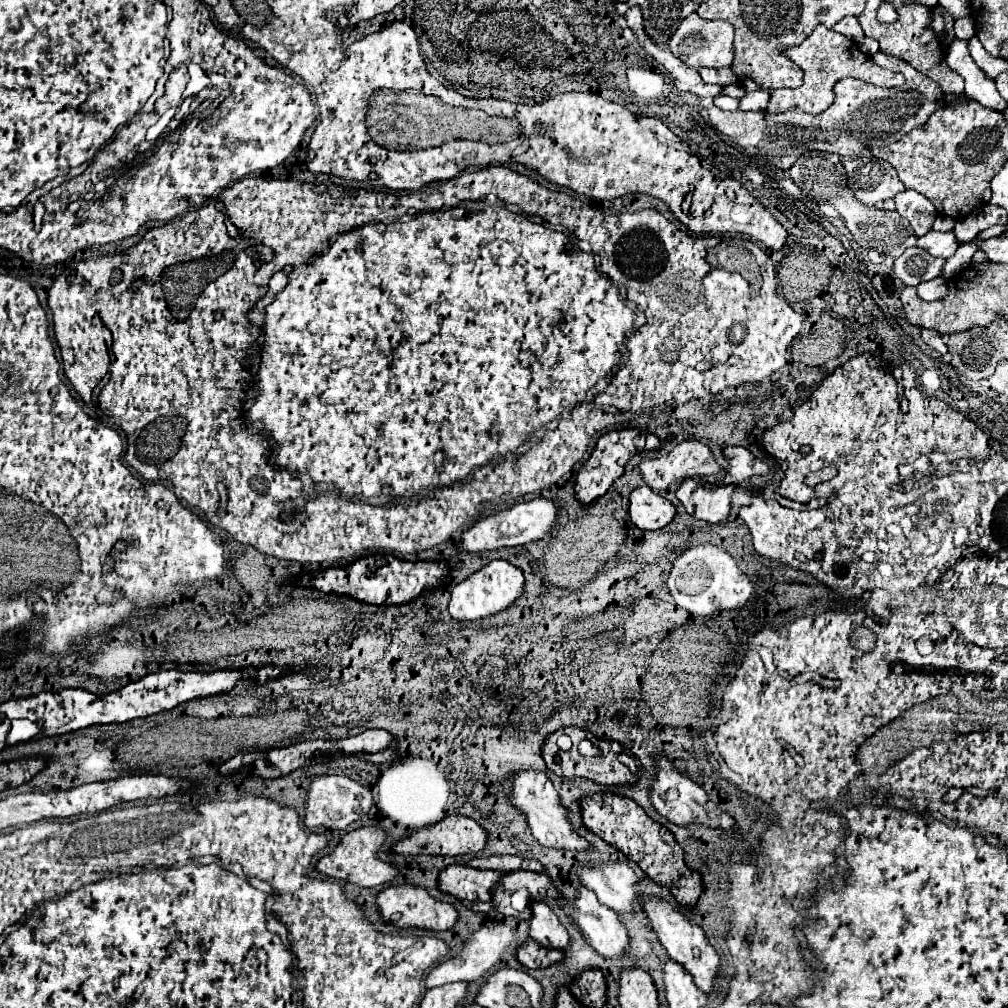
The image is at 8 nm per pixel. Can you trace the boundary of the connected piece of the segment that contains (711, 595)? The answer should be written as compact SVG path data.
M696 546L686 550L676 562L668 578L668 588L678 606L694 616L712 616L714 612L740 610L756 594L750 578L738 568L736 560L718 546Z

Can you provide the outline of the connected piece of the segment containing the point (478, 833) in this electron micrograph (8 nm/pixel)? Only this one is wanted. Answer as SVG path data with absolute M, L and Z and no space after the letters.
M446 816L444 820L414 832L412 836L398 842L392 850L398 854L440 854L440 856L462 856L462 854L478 854L488 844L488 832L468 816Z

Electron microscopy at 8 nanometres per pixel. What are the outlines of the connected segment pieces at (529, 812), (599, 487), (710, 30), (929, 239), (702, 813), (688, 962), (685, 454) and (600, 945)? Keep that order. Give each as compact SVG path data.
M534 770L518 772L512 784L510 800L516 808L520 808L526 814L528 826L534 838L540 842L540 846L556 848L556 850L570 850L570 852L586 852L592 848L592 844L574 830L568 816L570 812L560 804L560 796L544 772L534 772Z
M632 428L626 430L614 430L614 432L606 432L598 442L596 448L590 456L590 460L580 468L580 472L576 474L576 498L582 504L590 504L592 500L596 500L598 496L604 496L608 492L608 488L612 486L614 480L618 480L624 474L624 466L626 462L638 452L638 448L632 442Z
M692 12L688 18L682 20L678 30L670 36L668 48L676 58L680 58L684 64L692 68L724 68L732 64L732 38L734 28L726 20L704 20L696 12Z
M930 230L926 236L918 238L918 246L922 246L924 250L928 250L932 256L950 258L958 250L958 240L956 240L956 236L954 236L952 230L950 232Z
M662 754L658 756L656 768L658 768L658 780L654 782L654 790L652 790L652 804L662 816L666 816L670 822L674 822L678 826L696 824L696 826L708 826L708 828L722 828L724 832L734 832L734 828L736 828L734 818L724 812L708 812L706 810L708 802L704 802L706 800L704 790L696 782L692 782L690 778L686 778L678 770L674 770L672 764Z
M648 898L644 900L644 910L652 922L654 932L658 934L662 946L668 950L670 958L676 964L682 964L682 968L686 968L686 972L690 972L696 988L704 994L712 994L714 992L714 980L718 978L718 968L720 968L720 956L716 954L716 950L712 948L712 944L708 942L704 930L696 924L692 924L690 920L686 920L684 914L680 914L678 910L674 910L670 904L666 904L664 900L656 900L656 898Z
M684 440L666 456L642 460L640 472L644 482L662 492L686 478L710 478L722 472L722 466L714 460L712 450L698 440Z
M580 888L576 902L564 906L564 910L578 922L582 936L600 956L610 960L624 956L630 946L630 936L618 914L602 906L592 890Z

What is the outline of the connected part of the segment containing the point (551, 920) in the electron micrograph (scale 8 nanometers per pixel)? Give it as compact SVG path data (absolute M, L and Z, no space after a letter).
M532 902L534 918L530 920L530 936L546 948L564 950L570 944L568 930L546 902Z

